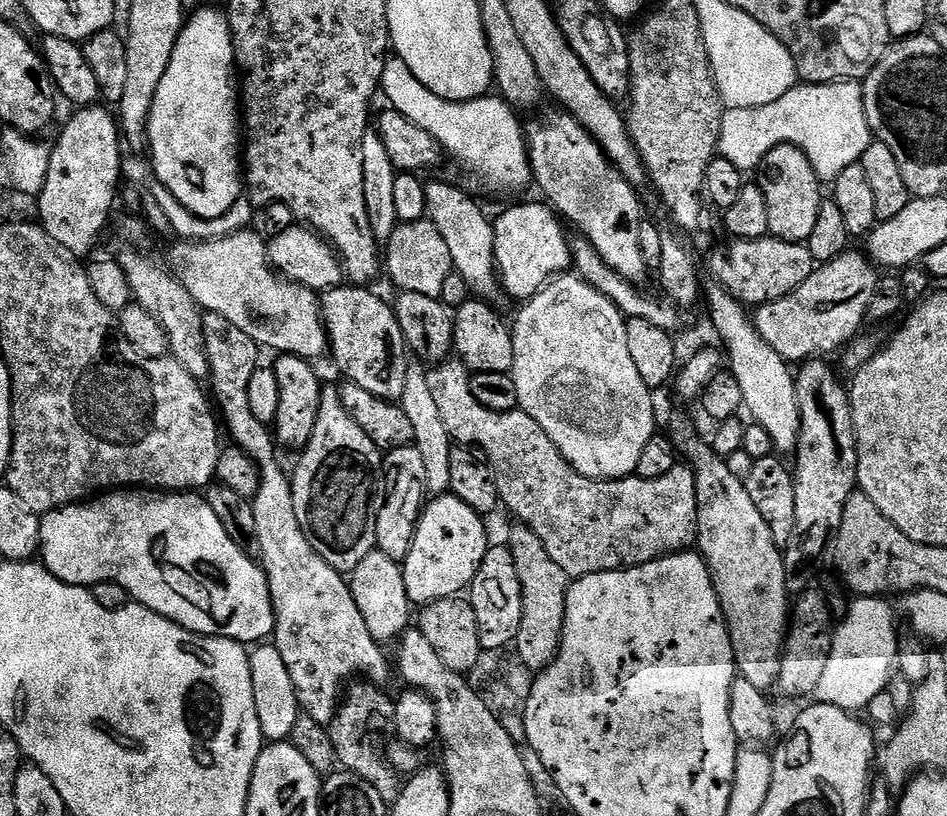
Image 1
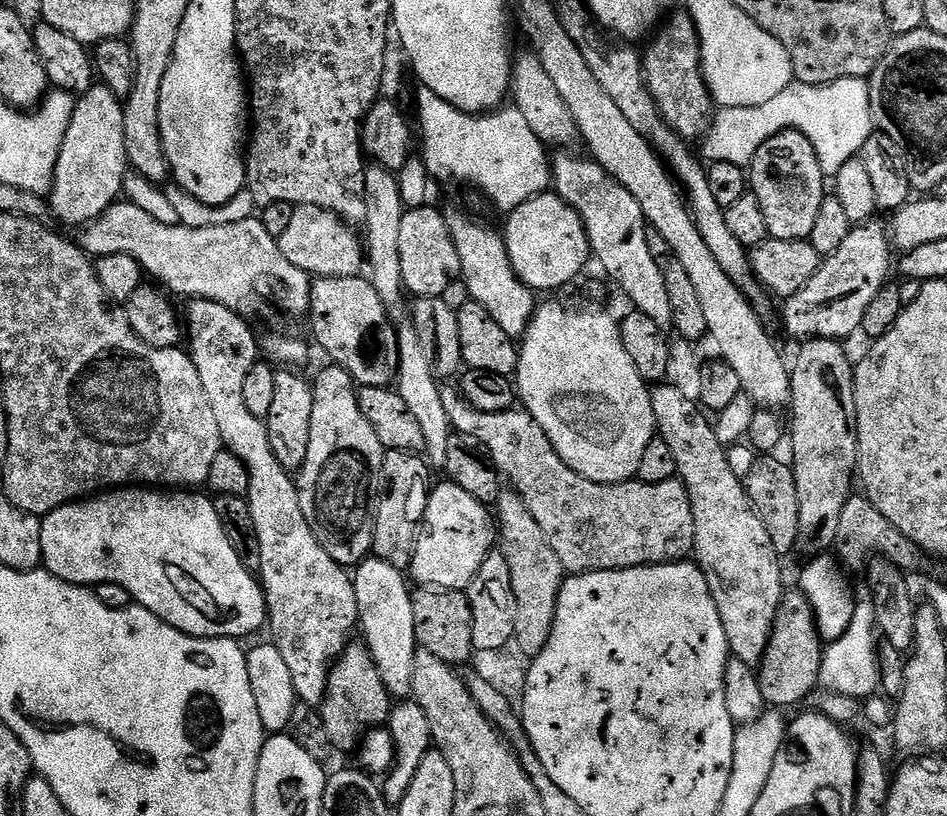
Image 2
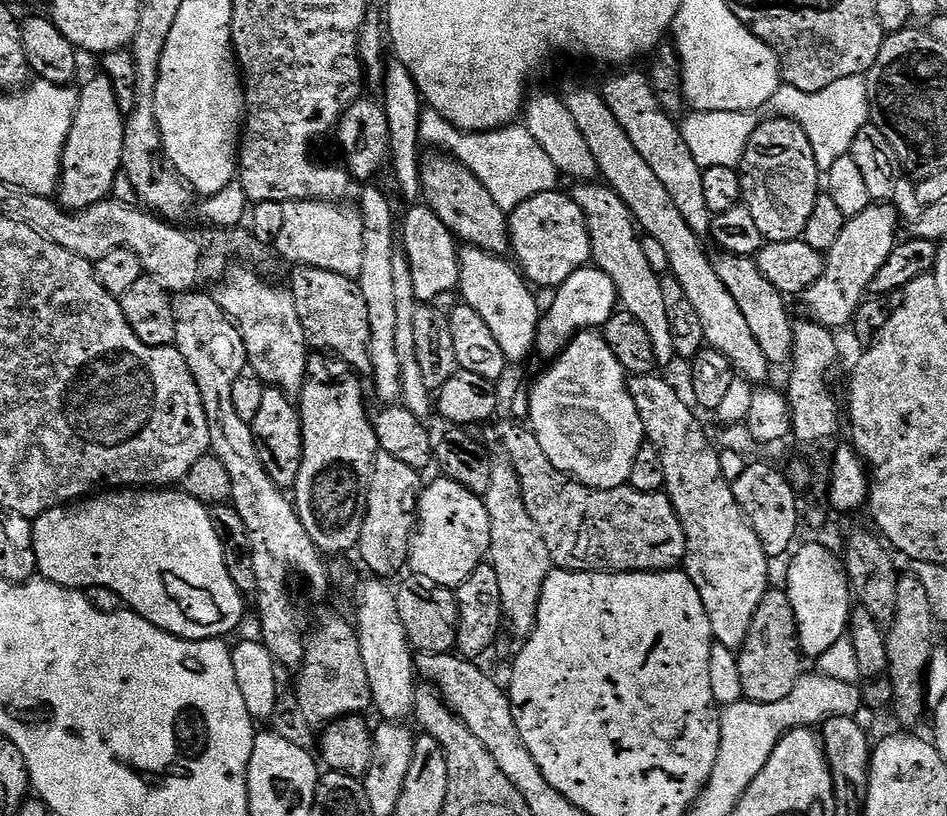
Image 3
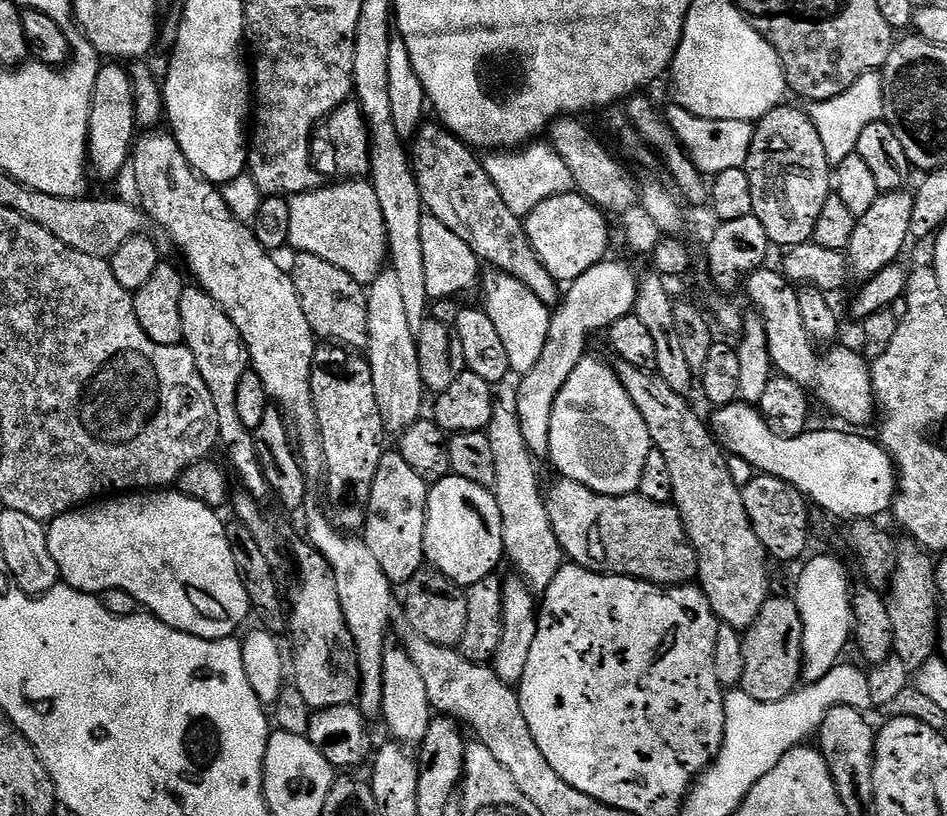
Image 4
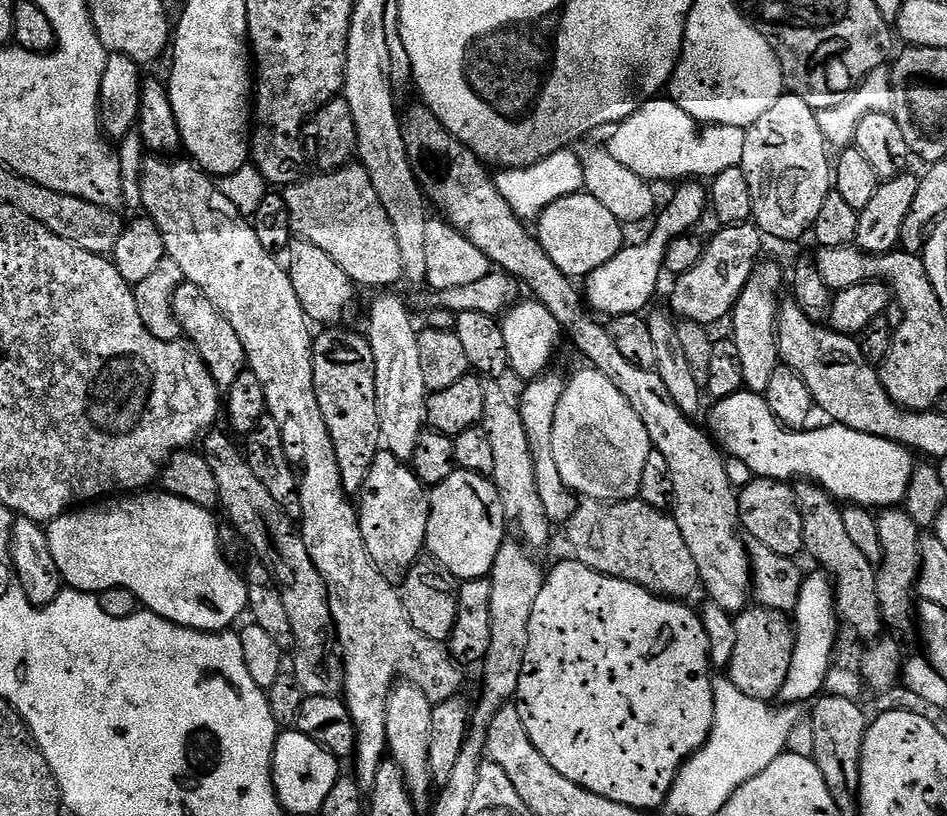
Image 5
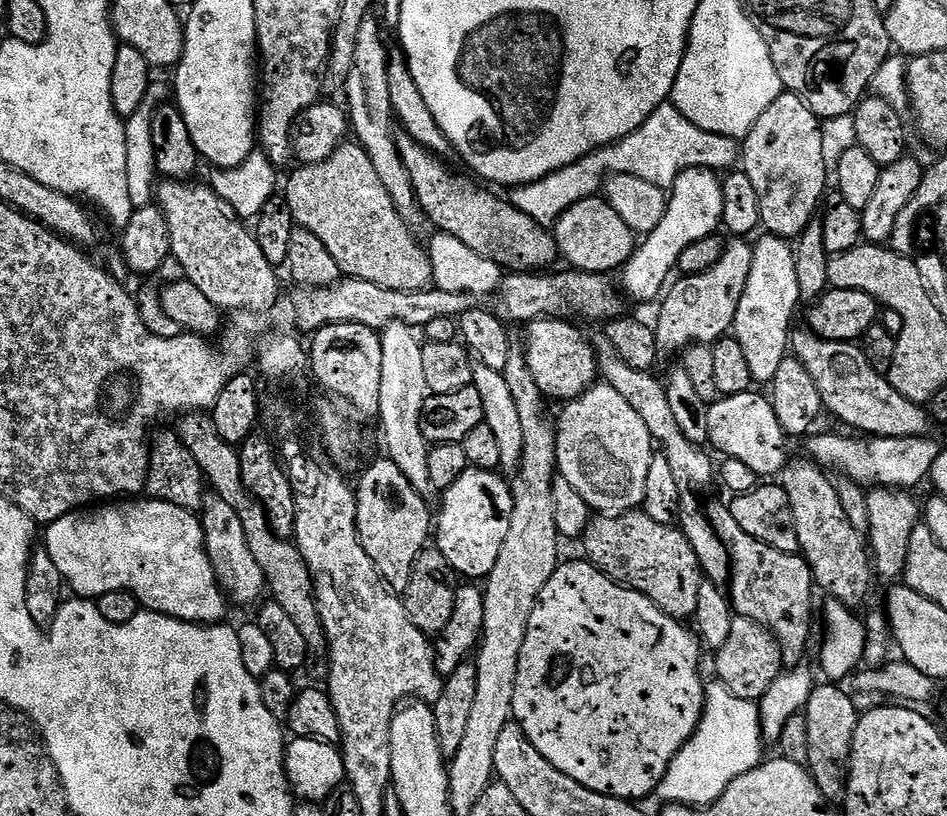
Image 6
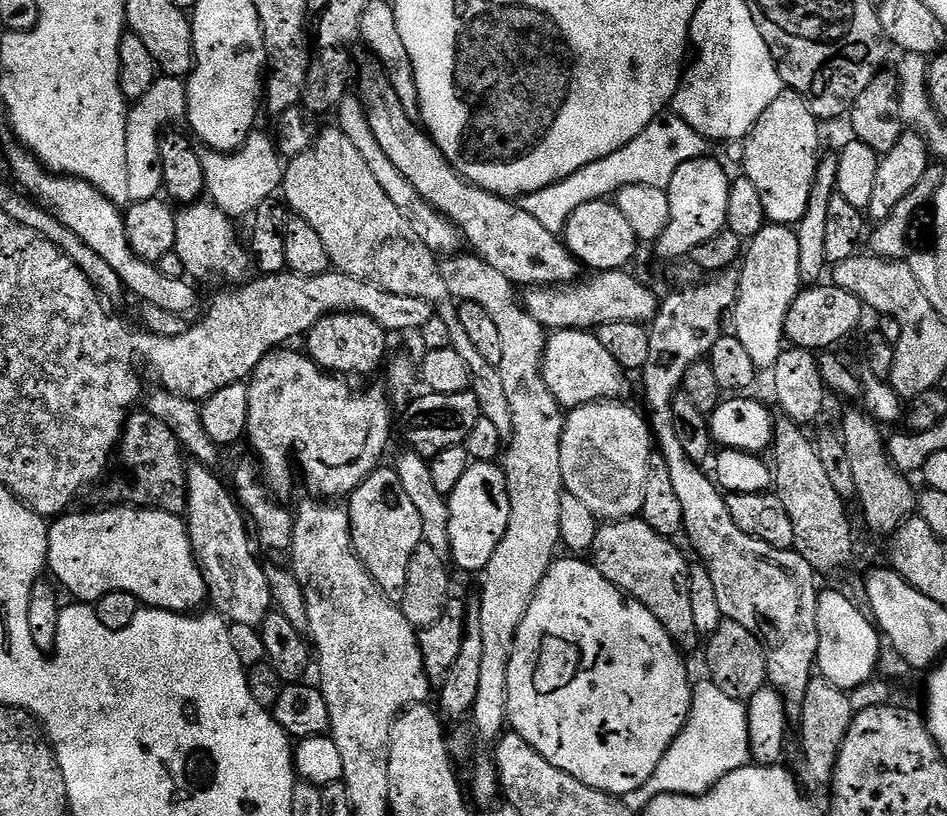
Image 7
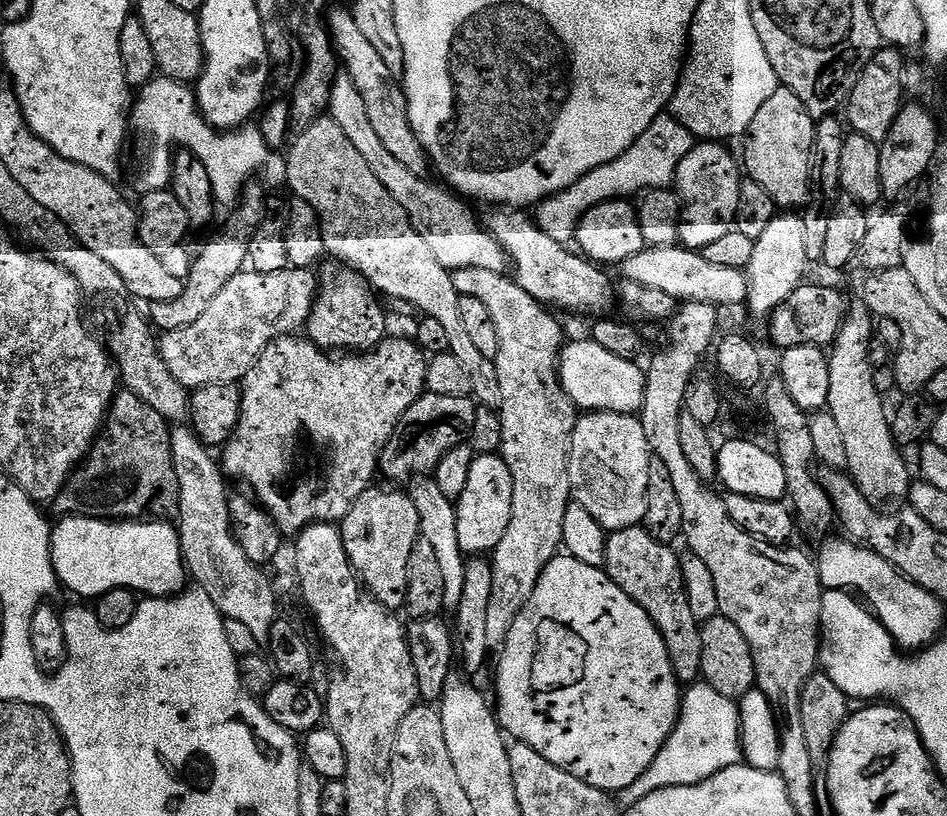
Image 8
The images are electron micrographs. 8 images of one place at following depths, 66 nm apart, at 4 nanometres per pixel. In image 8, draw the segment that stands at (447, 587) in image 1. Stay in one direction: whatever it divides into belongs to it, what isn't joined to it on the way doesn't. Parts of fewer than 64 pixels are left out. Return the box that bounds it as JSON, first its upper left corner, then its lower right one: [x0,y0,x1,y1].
[455,454,514,558]

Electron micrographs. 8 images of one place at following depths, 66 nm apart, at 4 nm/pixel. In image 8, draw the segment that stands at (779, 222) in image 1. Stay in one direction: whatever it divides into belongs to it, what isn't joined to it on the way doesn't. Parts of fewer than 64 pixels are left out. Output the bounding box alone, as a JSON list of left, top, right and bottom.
[742,86,817,210]

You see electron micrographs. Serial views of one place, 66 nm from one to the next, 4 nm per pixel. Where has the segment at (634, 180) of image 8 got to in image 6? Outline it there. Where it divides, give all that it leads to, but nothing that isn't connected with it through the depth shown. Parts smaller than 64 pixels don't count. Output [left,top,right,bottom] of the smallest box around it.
[510,102,741,226]

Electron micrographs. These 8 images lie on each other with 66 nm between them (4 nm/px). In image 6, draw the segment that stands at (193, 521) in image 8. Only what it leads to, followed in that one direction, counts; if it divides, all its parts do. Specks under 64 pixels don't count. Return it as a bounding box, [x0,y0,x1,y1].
[198,494,266,605]

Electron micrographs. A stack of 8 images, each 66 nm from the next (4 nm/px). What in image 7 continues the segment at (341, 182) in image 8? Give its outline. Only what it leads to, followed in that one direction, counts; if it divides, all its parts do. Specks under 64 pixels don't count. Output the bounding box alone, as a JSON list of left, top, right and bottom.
[282,127,511,436]

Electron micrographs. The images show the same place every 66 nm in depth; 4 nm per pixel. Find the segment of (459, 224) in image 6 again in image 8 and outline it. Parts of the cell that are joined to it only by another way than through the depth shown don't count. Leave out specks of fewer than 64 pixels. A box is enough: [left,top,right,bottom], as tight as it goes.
[327,7,617,318]

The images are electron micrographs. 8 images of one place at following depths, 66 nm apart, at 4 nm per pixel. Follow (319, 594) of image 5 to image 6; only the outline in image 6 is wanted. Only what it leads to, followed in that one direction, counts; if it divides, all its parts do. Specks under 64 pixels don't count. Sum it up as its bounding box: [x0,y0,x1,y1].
[174,411,328,657]

